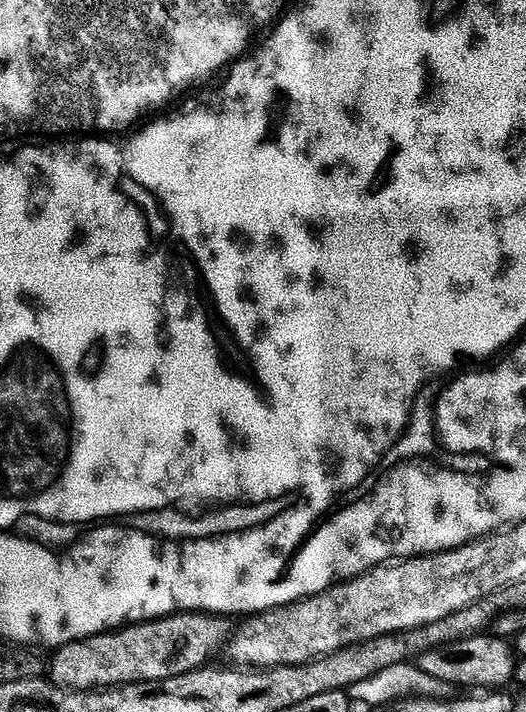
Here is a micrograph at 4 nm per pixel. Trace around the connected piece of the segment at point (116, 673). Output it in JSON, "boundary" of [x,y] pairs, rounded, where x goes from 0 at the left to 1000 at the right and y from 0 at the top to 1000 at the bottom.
{"boundary":[[[354,860],[302,871],[251,874],[226,885],[124,904],[95,935],[97,959],[146,972],[219,968],[222,963],[293,959],[390,937],[433,899],[435,872],[416,862]]]}

